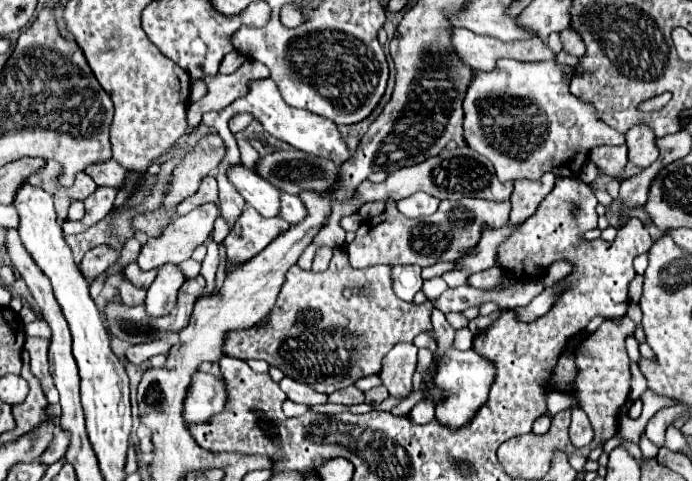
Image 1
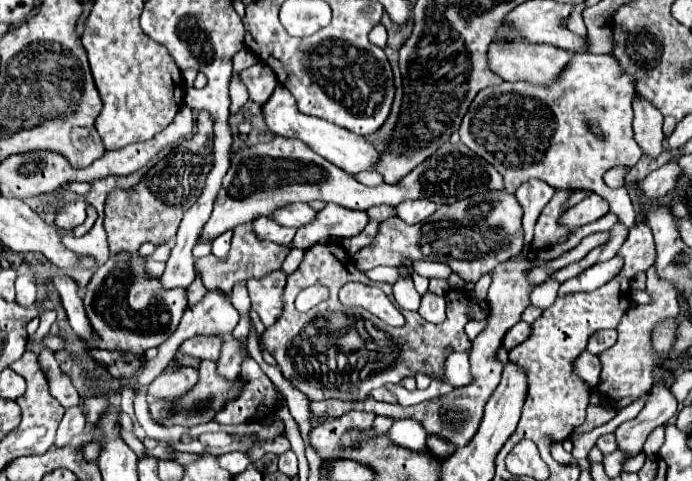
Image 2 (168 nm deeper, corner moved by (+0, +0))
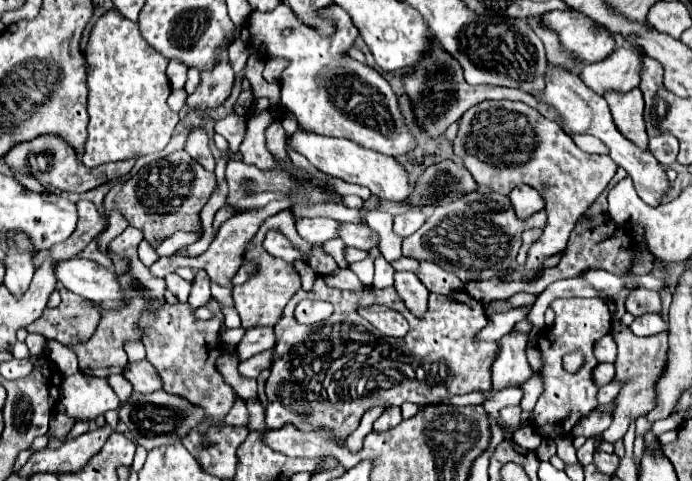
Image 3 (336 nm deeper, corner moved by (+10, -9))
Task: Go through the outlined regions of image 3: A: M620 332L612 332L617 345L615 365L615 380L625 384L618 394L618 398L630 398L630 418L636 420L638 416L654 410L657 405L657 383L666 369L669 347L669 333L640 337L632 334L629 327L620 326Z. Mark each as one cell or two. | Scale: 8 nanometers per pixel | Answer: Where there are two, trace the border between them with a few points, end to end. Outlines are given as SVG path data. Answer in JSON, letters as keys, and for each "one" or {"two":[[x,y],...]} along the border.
{"A":"one"}

